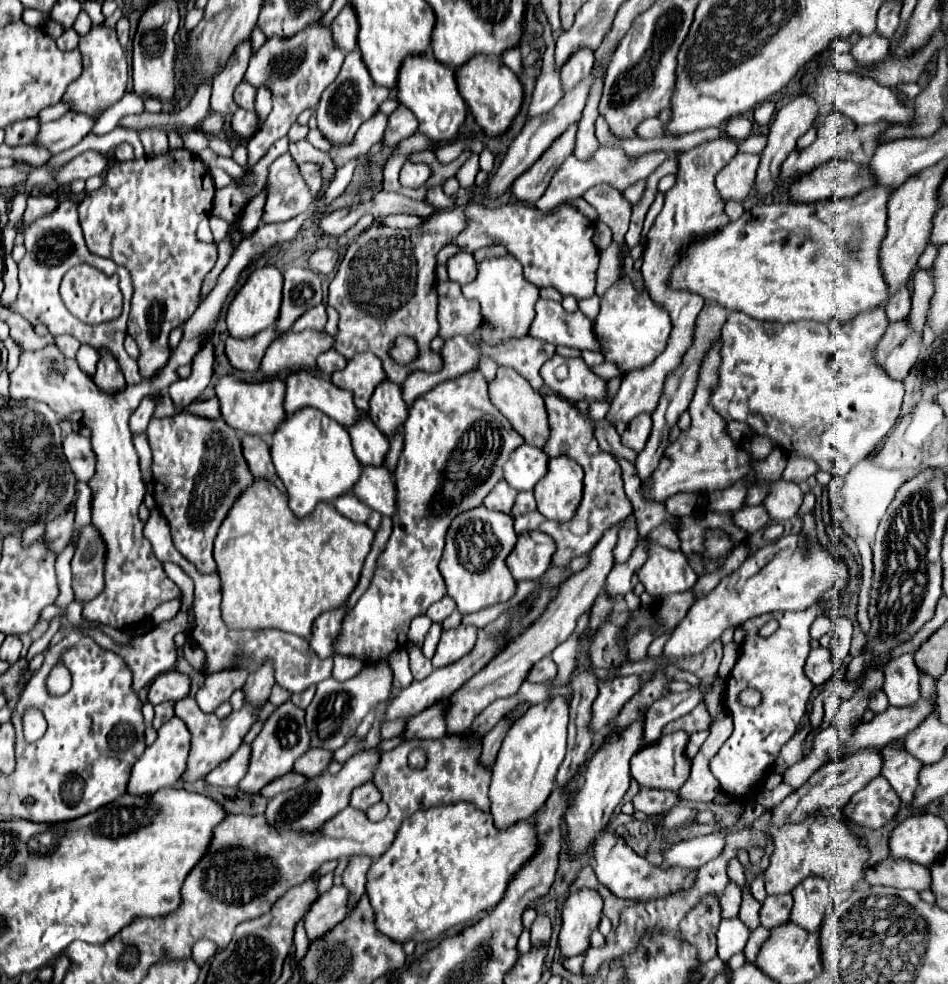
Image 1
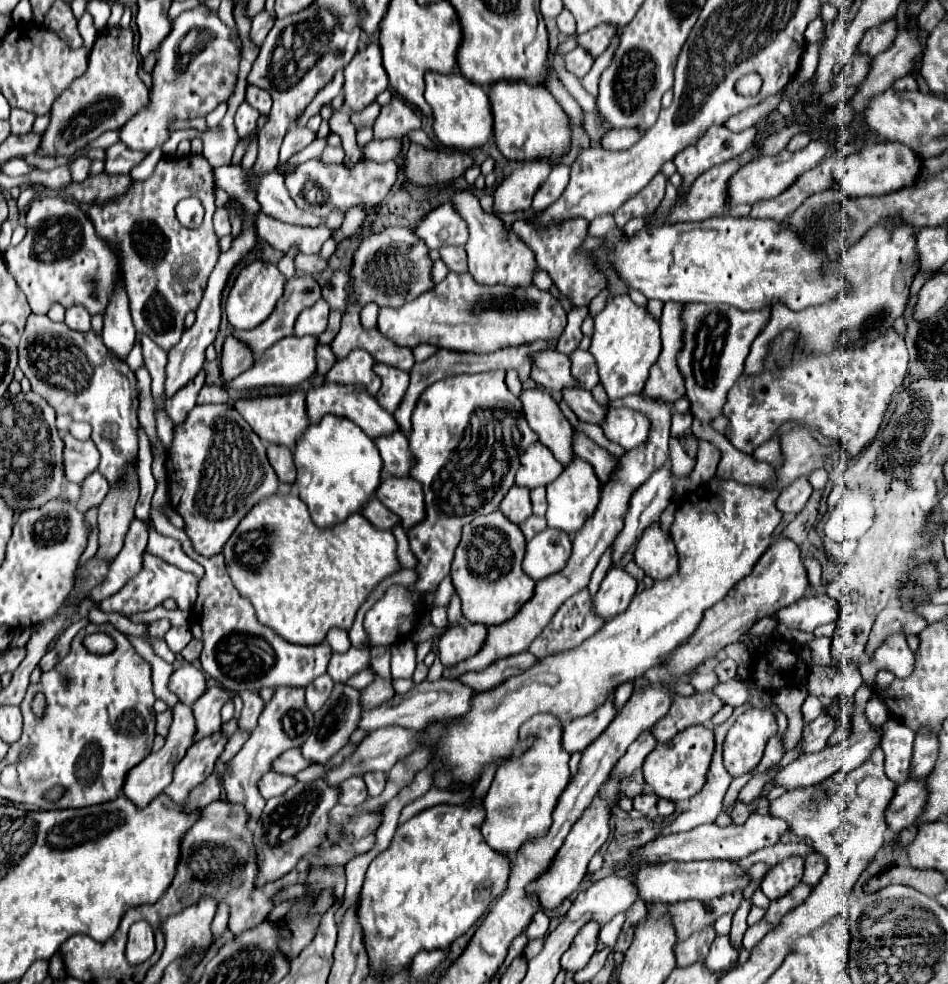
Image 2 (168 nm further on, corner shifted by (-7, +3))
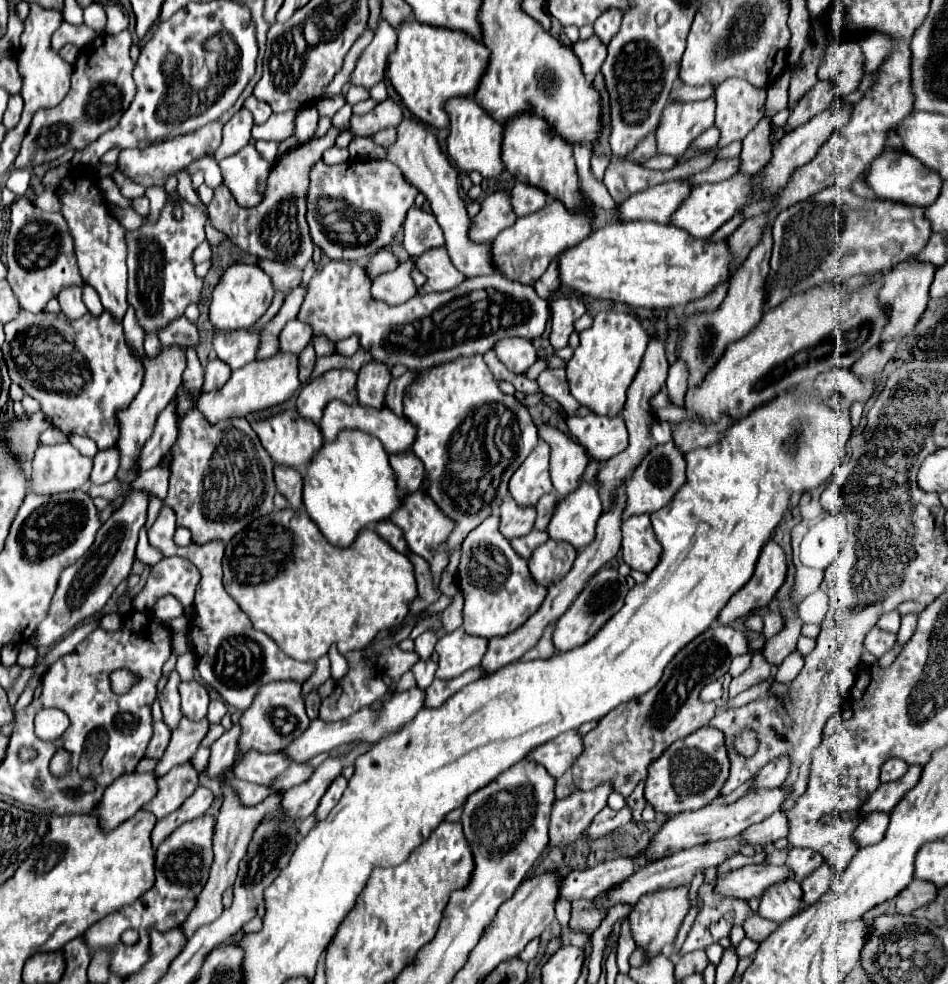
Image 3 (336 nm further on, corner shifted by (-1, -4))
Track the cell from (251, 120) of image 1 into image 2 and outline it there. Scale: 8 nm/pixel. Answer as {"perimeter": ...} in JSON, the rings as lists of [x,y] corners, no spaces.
{"perimeter":[[[246,101],[238,107],[236,111],[236,117],[234,117],[234,125],[236,125],[236,131],[240,137],[246,137],[254,127],[256,127],[256,121],[258,121],[260,113],[256,109],[252,109]]]}

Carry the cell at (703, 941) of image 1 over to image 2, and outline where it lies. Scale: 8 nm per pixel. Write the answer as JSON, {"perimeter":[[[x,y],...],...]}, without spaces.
{"perimeter":[[[712,927],[700,931],[700,933],[694,933],[690,939],[682,941],[676,945],[676,961],[678,961],[678,967],[686,967],[686,965],[692,965],[694,961],[704,961],[708,951],[710,951],[710,945],[714,941],[716,933]]]}

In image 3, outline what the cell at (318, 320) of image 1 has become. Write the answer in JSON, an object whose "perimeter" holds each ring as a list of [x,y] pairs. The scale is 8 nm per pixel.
{"perimeter":[[[294,318],[284,326],[278,340],[280,340],[280,350],[282,352],[300,354],[312,342],[312,328],[304,322],[300,322],[298,318]]]}

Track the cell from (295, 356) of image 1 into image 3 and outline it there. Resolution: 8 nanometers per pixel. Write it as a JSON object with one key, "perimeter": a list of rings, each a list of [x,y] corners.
{"perimeter":[[[278,352],[264,360],[254,360],[252,364],[246,364],[240,370],[234,370],[230,380],[212,392],[204,392],[196,404],[200,412],[208,418],[208,422],[218,422],[232,416],[246,416],[256,410],[264,410],[274,404],[286,402],[296,390],[300,388],[298,380],[298,356],[290,352]]]}

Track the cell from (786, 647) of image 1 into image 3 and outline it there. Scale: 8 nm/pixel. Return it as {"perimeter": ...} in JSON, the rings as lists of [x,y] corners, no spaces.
{"perimeter":[[[750,728],[748,730],[742,730],[736,740],[734,740],[734,750],[740,754],[740,756],[746,756],[750,758],[756,750],[758,750],[758,734],[752,732]]]}

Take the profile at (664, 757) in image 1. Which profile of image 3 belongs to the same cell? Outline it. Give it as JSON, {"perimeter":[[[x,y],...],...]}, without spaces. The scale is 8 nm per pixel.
{"perimeter":[[[706,726],[674,742],[672,748],[664,750],[664,754],[648,766],[644,796],[654,806],[656,812],[666,816],[698,810],[718,798],[724,778],[728,778],[728,768],[730,764],[728,764],[722,732]]]}

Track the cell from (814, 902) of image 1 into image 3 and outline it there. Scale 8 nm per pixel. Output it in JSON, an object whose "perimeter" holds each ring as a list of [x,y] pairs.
{"perimeter":[[[790,848],[786,858],[786,864],[794,872],[796,880],[804,880],[806,876],[810,876],[816,868],[820,868],[822,862],[824,858],[818,852],[808,848]]]}

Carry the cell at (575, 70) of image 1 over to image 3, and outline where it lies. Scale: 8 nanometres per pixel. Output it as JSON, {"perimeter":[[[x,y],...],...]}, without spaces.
{"perimeter":[[[608,10],[608,12],[604,12],[604,14],[596,20],[596,24],[594,24],[594,34],[600,38],[602,44],[608,44],[608,42],[616,36],[616,32],[618,32],[618,28],[620,28],[620,22],[622,22],[620,12]]]}

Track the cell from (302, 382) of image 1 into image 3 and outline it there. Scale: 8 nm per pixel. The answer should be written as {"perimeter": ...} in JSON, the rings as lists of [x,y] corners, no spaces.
{"perimeter":[[[340,400],[328,402],[328,406],[324,408],[324,414],[322,414],[322,420],[318,422],[318,428],[324,436],[324,440],[334,440],[336,432],[340,432],[344,428],[358,428],[358,430],[368,432],[370,436],[378,438],[388,454],[408,450],[416,436],[416,428],[412,428],[412,424],[406,418],[398,418],[398,416],[394,416],[394,412],[388,412],[388,408],[374,410],[374,408],[362,408],[362,406],[348,406]]]}

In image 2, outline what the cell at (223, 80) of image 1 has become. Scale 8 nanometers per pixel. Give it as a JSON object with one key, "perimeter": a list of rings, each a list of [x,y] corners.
{"perimeter":[[[262,9],[262,11],[252,19],[252,39],[254,39],[254,43],[262,45],[262,41],[266,39],[268,31],[270,31],[272,25],[274,25],[274,21],[276,21],[276,17],[272,17],[266,9]]]}

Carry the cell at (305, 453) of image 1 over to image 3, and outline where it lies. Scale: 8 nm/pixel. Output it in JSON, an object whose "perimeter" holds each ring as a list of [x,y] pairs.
{"perimeter":[[[342,430],[336,440],[324,442],[304,470],[302,502],[324,538],[334,546],[348,546],[364,526],[390,518],[400,506],[394,472],[382,444],[360,430]]]}

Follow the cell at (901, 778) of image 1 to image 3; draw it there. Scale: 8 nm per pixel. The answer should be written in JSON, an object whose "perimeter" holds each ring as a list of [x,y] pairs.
{"perimeter":[[[888,758],[884,764],[882,764],[882,772],[880,772],[880,780],[882,782],[892,782],[896,778],[900,778],[904,772],[906,772],[908,764],[900,758]]]}

